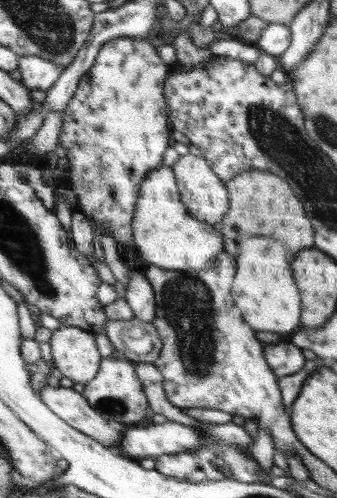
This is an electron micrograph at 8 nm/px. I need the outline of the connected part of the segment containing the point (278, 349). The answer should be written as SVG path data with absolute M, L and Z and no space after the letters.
M277 342L272 343L271 346L265 346L264 356L277 377L300 372L306 361L302 355L302 349L292 343Z

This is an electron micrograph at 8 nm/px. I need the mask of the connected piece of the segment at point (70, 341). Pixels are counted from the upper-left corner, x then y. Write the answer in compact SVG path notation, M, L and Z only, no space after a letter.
M62 326L48 341L52 362L74 383L90 383L99 372L102 356L98 354L94 335L76 326Z

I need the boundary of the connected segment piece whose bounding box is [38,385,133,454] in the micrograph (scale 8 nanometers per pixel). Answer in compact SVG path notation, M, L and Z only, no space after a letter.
M48 385L40 389L38 395L43 403L56 413L56 416L62 417L72 428L94 437L114 452L118 446L118 453L121 454L119 440L133 426L108 421L101 416L83 393L75 391L72 387Z

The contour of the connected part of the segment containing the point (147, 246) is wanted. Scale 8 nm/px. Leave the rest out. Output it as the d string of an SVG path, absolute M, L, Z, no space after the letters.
M165 164L148 173L140 185L132 226L135 244L144 260L166 270L189 272L212 268L226 249L219 225L200 222L187 212L182 195L176 190L175 172Z

